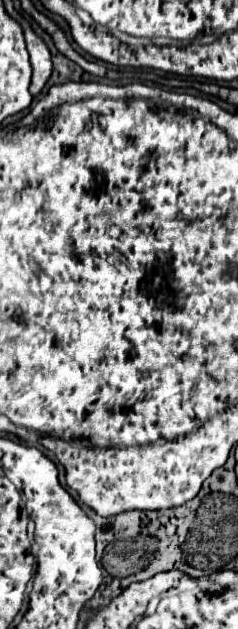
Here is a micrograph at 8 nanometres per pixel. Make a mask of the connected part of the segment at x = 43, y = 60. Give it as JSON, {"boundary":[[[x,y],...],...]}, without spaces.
{"boundary":[[[18,16],[18,20],[22,22],[24,34],[26,34],[26,48],[30,52],[30,62],[32,62],[32,86],[30,92],[36,96],[40,94],[40,90],[46,86],[54,66],[52,66],[52,54],[46,46],[46,42],[32,30],[32,22],[26,16]]]}

